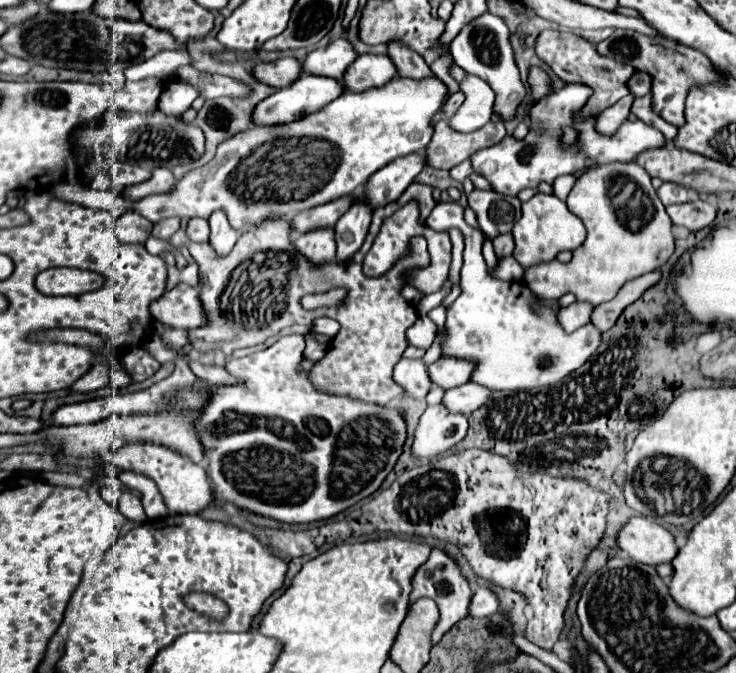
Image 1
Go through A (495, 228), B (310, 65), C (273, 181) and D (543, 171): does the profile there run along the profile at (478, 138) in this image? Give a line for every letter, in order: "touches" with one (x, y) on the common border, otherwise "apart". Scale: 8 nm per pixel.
A: apart
B: apart
C: touches (430, 140)
D: touches (487, 147)

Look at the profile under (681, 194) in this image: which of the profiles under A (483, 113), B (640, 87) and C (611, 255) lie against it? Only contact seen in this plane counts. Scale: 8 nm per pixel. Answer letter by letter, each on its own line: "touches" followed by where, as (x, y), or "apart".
A: apart
B: apart
C: touches (659, 199)

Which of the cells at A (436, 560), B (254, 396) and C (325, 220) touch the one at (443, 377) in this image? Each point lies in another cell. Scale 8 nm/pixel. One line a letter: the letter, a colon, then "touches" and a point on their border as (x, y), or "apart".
A: apart
B: apart
C: apart

